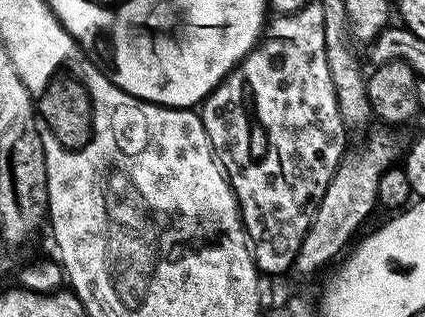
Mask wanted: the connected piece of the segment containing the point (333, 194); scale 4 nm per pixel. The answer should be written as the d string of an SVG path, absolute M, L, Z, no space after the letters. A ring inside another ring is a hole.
M377 128L381 129L368 130L370 133L366 135L361 149L350 148L342 156L341 162L337 165L337 174L327 183L327 191L317 205L317 210L313 212L313 221L309 224L307 235L297 253L296 272L313 273L316 269L323 268L332 257L340 258L346 246L354 240L353 235L357 227L373 209L375 210L379 175L383 175L383 171L394 168L402 160L407 149L406 142L401 142L393 134L396 132L392 128Z

